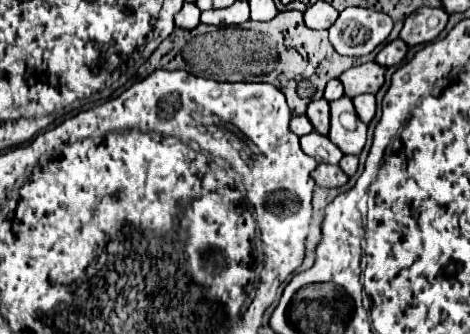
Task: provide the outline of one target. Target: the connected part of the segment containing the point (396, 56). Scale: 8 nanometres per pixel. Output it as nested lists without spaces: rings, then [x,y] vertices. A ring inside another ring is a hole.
[[[396,39],[392,43],[388,43],[378,55],[376,55],[376,63],[382,65],[382,67],[392,67],[392,65],[398,65],[404,61],[406,57],[406,43],[402,39]]]

